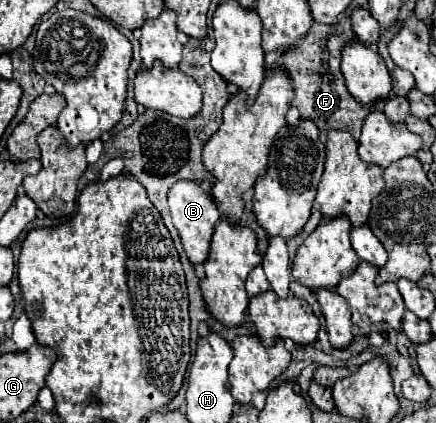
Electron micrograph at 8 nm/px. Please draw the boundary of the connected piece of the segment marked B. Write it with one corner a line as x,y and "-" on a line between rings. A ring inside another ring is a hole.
179,180
177,184
173,184
173,188
169,190
169,210
171,210
171,218
175,228
179,230
183,248
189,256
189,260
193,264
205,262
209,256
209,244
211,244
211,236
213,236
213,228
221,218
219,208
215,206
215,200
209,192
205,192
199,184
193,184
189,180

